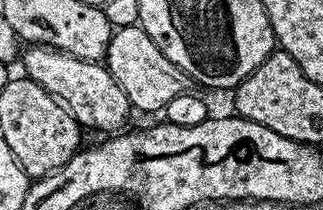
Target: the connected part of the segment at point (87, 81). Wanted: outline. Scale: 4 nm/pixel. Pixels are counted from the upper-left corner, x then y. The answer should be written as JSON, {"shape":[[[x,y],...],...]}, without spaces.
{"shape":[[[47,46],[25,47],[22,52],[23,60],[23,75],[38,82],[38,86],[42,86],[55,100],[59,100],[77,120],[81,129],[93,128],[96,132],[116,134],[123,129],[120,127],[127,122],[128,115],[133,115],[134,109],[126,98],[126,90],[122,90],[122,86],[114,82],[110,70],[103,63],[74,58]]]}

